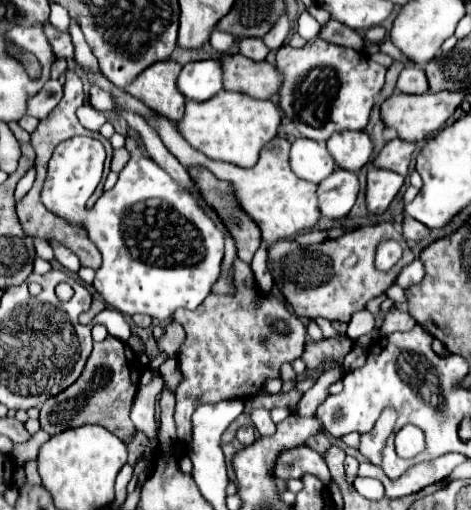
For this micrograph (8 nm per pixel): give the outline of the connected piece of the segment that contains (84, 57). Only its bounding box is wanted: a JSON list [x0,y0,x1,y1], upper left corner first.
[69,19,100,71]

